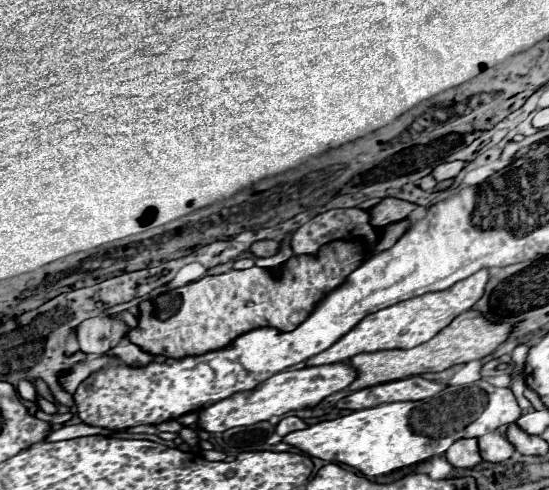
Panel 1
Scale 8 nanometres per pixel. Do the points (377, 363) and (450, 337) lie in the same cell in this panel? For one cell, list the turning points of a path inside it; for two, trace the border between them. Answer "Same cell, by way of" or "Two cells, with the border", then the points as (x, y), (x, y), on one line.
Same cell, by way of (385, 362)

